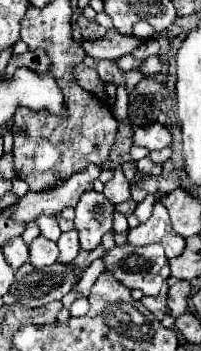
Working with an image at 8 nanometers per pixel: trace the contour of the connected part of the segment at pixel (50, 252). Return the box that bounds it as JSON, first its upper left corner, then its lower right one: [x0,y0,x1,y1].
[28,235,58,269]

